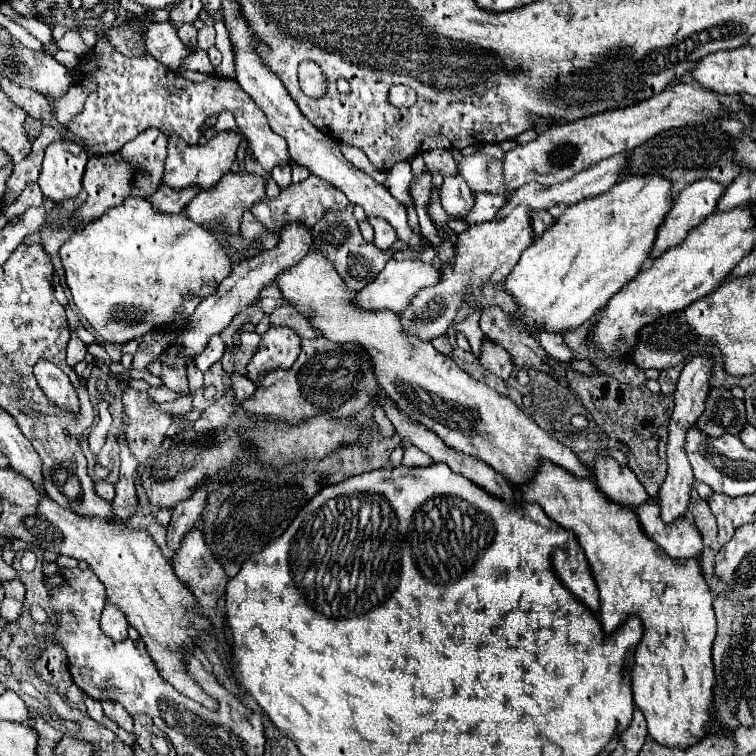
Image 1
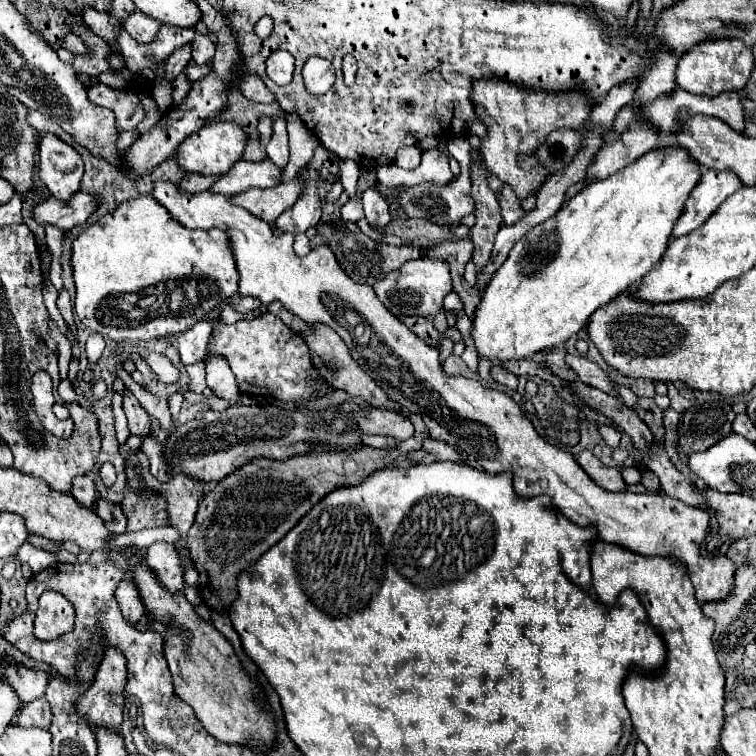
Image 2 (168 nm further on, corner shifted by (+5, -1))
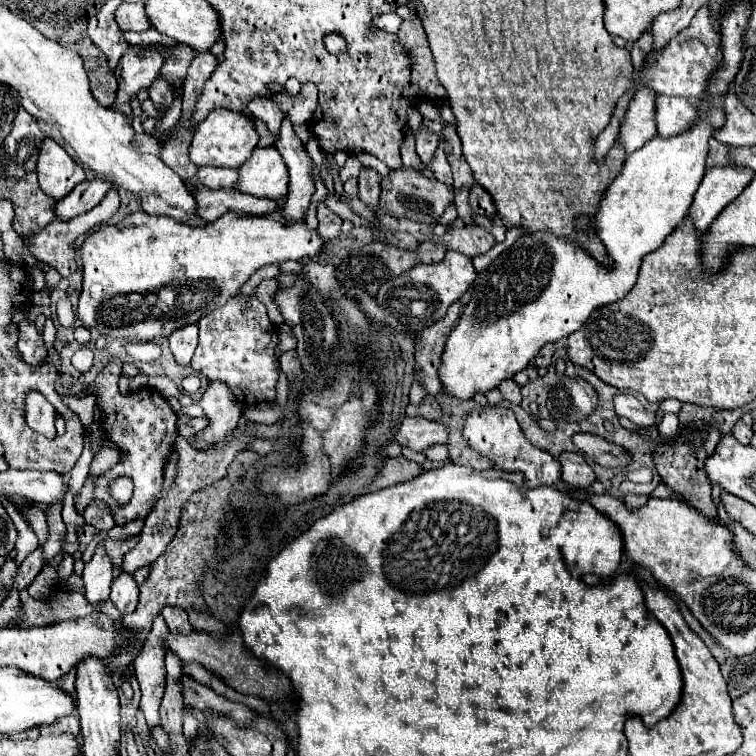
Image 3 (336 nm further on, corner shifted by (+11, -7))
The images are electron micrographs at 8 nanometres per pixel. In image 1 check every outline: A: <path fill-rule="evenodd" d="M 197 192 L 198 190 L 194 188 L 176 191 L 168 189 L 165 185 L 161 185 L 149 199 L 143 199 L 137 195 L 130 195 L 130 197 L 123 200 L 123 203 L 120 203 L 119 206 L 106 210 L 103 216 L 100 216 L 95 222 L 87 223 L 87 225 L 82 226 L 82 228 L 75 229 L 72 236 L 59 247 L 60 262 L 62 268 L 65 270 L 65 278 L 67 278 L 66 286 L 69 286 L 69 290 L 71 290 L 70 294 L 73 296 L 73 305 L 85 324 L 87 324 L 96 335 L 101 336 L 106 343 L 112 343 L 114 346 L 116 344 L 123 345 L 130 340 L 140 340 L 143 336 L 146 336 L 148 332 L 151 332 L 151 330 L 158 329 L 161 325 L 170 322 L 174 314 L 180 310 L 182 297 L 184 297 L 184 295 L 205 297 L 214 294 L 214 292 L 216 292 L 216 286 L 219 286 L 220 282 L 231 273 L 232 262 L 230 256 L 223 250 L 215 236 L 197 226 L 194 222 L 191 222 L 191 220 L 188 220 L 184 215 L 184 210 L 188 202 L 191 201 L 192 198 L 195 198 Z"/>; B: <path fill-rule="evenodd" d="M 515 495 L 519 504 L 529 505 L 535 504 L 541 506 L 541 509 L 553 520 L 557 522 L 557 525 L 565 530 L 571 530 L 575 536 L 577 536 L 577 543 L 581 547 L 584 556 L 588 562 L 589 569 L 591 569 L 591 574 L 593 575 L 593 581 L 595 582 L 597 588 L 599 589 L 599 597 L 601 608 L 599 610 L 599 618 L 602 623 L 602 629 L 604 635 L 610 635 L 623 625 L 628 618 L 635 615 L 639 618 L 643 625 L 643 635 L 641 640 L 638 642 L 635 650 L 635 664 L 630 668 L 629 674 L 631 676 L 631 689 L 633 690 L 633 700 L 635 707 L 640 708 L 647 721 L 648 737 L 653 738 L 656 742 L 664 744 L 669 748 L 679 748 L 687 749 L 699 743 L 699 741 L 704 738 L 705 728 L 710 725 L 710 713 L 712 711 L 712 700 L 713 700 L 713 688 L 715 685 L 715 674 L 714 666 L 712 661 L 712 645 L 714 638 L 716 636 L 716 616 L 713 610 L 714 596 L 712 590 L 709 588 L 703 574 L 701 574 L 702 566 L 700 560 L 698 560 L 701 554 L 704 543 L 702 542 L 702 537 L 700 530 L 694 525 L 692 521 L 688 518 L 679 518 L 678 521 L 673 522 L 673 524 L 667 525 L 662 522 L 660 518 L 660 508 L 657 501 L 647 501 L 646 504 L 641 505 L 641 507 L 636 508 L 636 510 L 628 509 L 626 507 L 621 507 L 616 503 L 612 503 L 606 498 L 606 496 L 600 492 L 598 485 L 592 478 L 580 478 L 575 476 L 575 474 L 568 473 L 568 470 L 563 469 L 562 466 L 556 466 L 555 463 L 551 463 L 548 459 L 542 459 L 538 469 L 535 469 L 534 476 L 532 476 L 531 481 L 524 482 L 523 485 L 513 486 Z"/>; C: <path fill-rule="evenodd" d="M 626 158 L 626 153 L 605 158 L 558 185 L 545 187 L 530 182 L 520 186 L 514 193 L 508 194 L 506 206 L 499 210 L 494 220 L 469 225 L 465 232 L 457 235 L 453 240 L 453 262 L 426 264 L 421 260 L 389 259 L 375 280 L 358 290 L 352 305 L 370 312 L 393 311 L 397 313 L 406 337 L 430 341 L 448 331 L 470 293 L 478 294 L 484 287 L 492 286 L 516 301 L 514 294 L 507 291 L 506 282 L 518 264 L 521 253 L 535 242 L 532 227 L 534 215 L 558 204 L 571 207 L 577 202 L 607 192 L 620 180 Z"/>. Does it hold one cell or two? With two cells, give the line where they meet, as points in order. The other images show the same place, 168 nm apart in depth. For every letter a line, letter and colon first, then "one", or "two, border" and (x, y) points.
A: two, border (148, 199), (148, 202), (156, 211), (183, 214)
B: two, border (635, 510), (641, 529), (665, 553), (671, 557), (697, 557)
C: two, border (437, 264), (438, 280), (431, 286), (423, 287), (398, 315)

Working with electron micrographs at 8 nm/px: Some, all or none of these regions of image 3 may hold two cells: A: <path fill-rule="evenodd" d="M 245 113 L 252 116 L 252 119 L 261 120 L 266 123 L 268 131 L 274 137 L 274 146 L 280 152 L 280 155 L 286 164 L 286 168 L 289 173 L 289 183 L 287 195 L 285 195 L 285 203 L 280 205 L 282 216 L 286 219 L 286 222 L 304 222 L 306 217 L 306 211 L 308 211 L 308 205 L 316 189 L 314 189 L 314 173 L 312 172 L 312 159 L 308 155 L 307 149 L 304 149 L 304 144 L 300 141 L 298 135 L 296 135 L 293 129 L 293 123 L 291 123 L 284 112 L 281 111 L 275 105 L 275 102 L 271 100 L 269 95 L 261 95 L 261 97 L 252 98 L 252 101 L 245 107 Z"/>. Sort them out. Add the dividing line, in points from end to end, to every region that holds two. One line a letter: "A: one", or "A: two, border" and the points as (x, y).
A: two, border (286, 117), (280, 123), (276, 141)

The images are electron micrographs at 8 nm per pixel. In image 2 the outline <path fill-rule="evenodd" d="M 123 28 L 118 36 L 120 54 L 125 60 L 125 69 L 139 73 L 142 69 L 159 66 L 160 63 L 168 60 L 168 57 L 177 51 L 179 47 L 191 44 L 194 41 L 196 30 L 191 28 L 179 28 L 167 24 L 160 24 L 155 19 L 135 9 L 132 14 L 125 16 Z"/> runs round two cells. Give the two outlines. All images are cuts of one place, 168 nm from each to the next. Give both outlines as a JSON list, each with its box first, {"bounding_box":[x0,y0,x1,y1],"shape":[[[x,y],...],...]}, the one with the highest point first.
[{"bounding_box":[123,9,160,43],"shape":[[[135,9],[132,14],[125,16],[123,22],[123,29],[129,33],[138,43],[151,43],[158,35],[160,30],[160,22],[151,19],[148,15]]]},{"bounding_box":[118,24,196,73],"shape":[[[161,24],[158,35],[151,43],[138,43],[134,38],[121,28],[118,36],[120,54],[125,60],[125,69],[139,73],[142,69],[159,66],[168,60],[168,57],[179,47],[191,44],[194,41],[196,30],[179,28]]]}]

